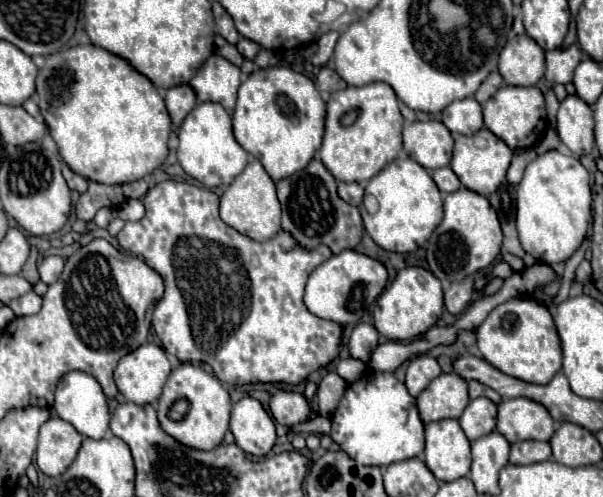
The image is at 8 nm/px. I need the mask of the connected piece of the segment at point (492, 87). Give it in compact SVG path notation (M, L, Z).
M492 71L492 73L486 77L486 81L480 85L480 89L474 93L474 99L476 99L478 103L484 103L484 101L488 101L488 97L492 97L492 93L496 93L502 85L504 85L504 79L500 77L500 73L498 73L498 71Z

